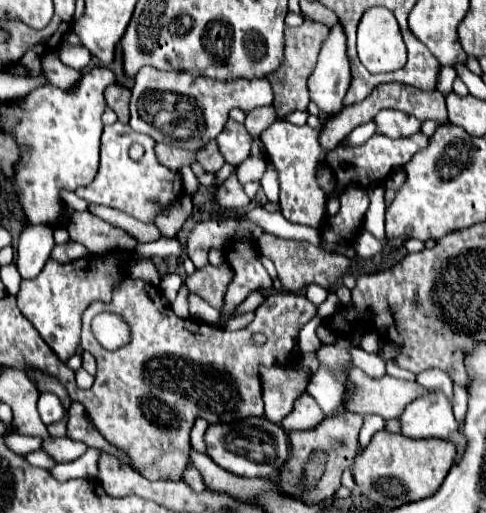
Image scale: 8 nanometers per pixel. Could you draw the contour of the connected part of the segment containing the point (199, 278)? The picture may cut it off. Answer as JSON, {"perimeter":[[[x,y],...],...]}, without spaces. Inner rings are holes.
{"perimeter":[[[207,264],[205,268],[187,276],[185,284],[191,292],[195,292],[207,304],[211,304],[215,310],[221,312],[221,306],[225,304],[223,296],[225,296],[225,286],[229,286],[229,278],[233,278],[233,270],[229,270],[227,264],[221,266]]]}

